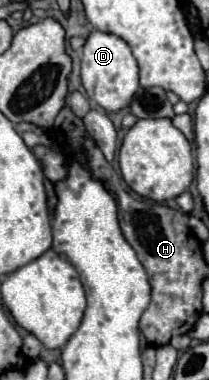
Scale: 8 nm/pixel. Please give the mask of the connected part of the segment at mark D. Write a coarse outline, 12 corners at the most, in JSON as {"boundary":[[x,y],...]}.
{"boundary":[[92,31],[82,49],[81,83],[106,111],[138,89],[128,43]]}

